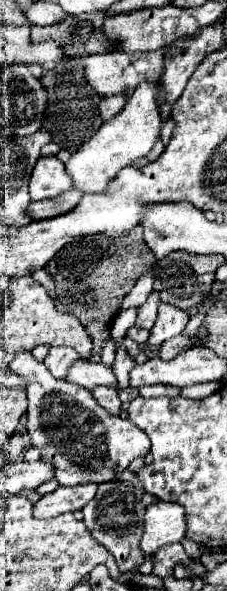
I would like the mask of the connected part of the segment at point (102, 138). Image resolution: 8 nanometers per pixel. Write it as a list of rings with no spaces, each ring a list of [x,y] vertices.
[[[160,80],[140,82],[134,94],[126,100],[124,108],[114,118],[104,122],[92,140],[88,140],[84,146],[78,148],[78,152],[66,164],[66,172],[72,176],[74,188],[86,194],[104,192],[108,182],[116,178],[116,174],[124,166],[130,166],[132,160],[142,158],[152,150],[154,142],[160,140],[160,130],[164,124],[164,116],[160,114],[160,104],[158,104],[160,90],[162,90]]]

